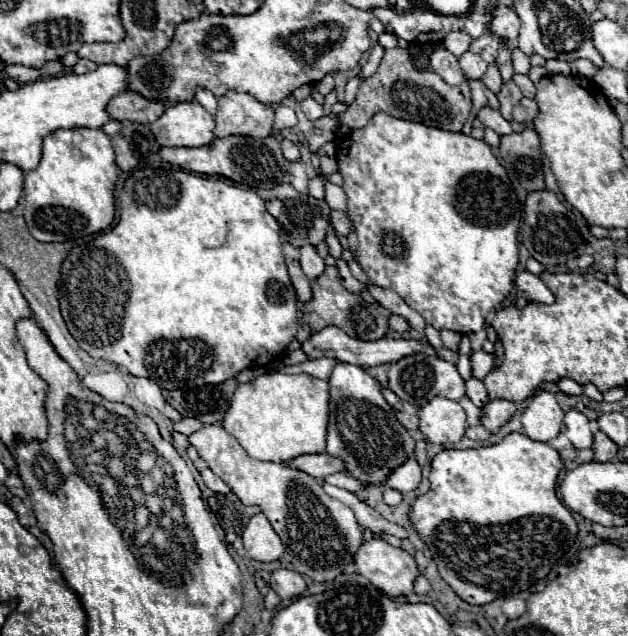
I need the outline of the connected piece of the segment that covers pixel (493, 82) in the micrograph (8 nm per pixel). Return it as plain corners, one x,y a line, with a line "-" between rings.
489,64
489,70
485,72
485,76
483,76
483,82
485,82
485,86
491,90
491,92
499,92
501,90
501,76
499,76
499,70
497,70
497,66
495,64

